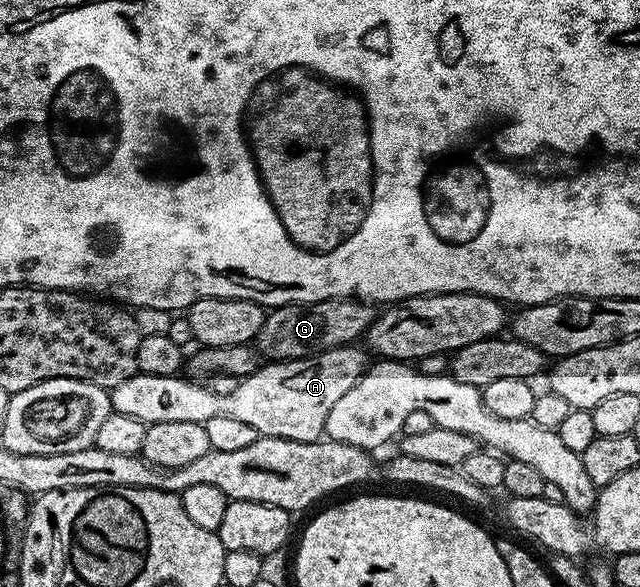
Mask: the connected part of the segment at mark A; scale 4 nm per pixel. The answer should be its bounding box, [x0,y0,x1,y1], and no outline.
[109,344,369,442]

